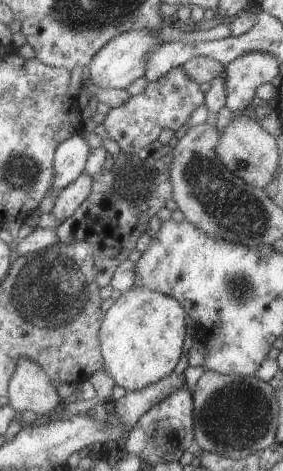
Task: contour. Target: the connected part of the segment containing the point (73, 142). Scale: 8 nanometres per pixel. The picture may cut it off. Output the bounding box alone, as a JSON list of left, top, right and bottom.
[51,134,90,193]

